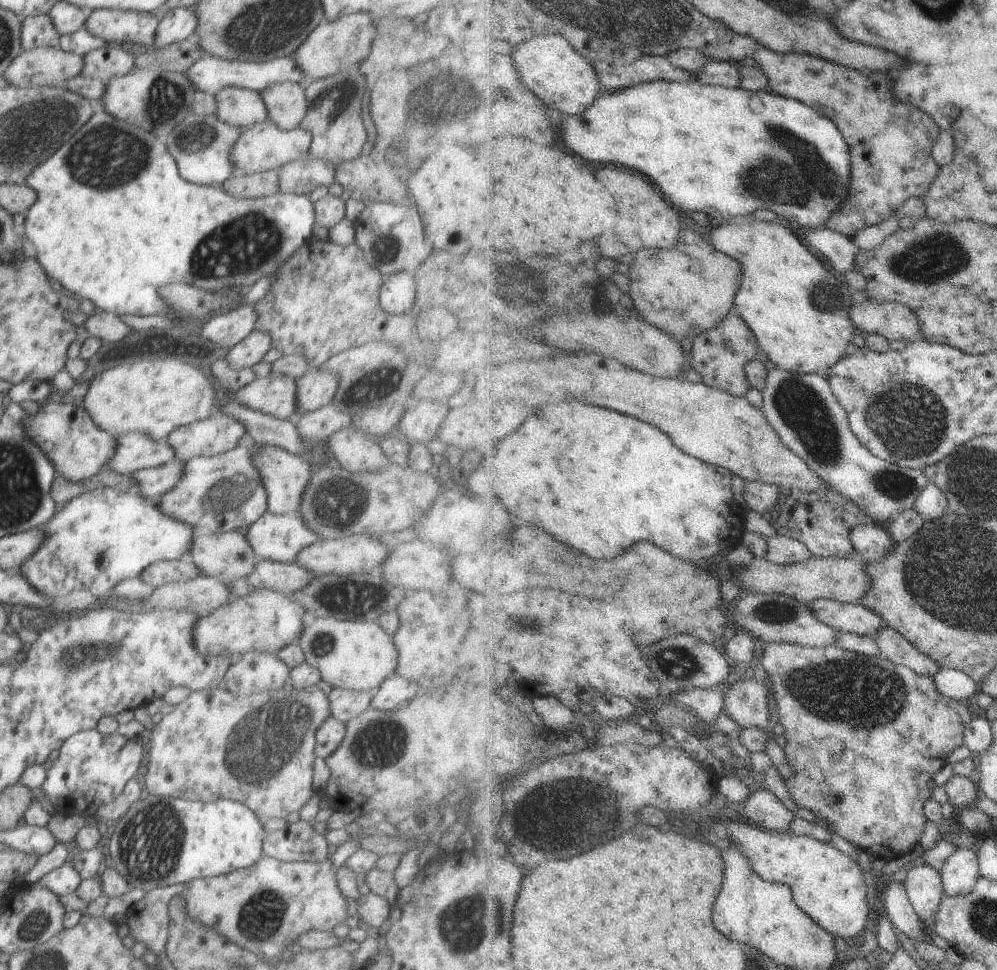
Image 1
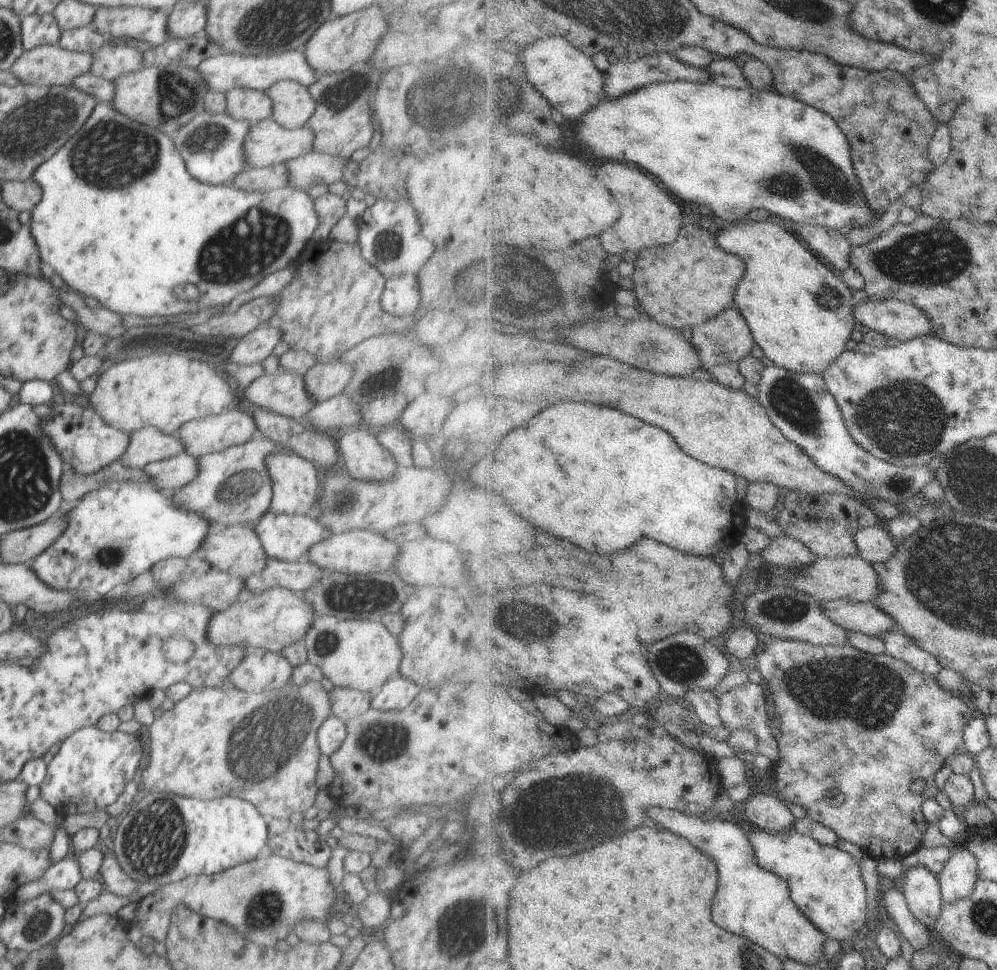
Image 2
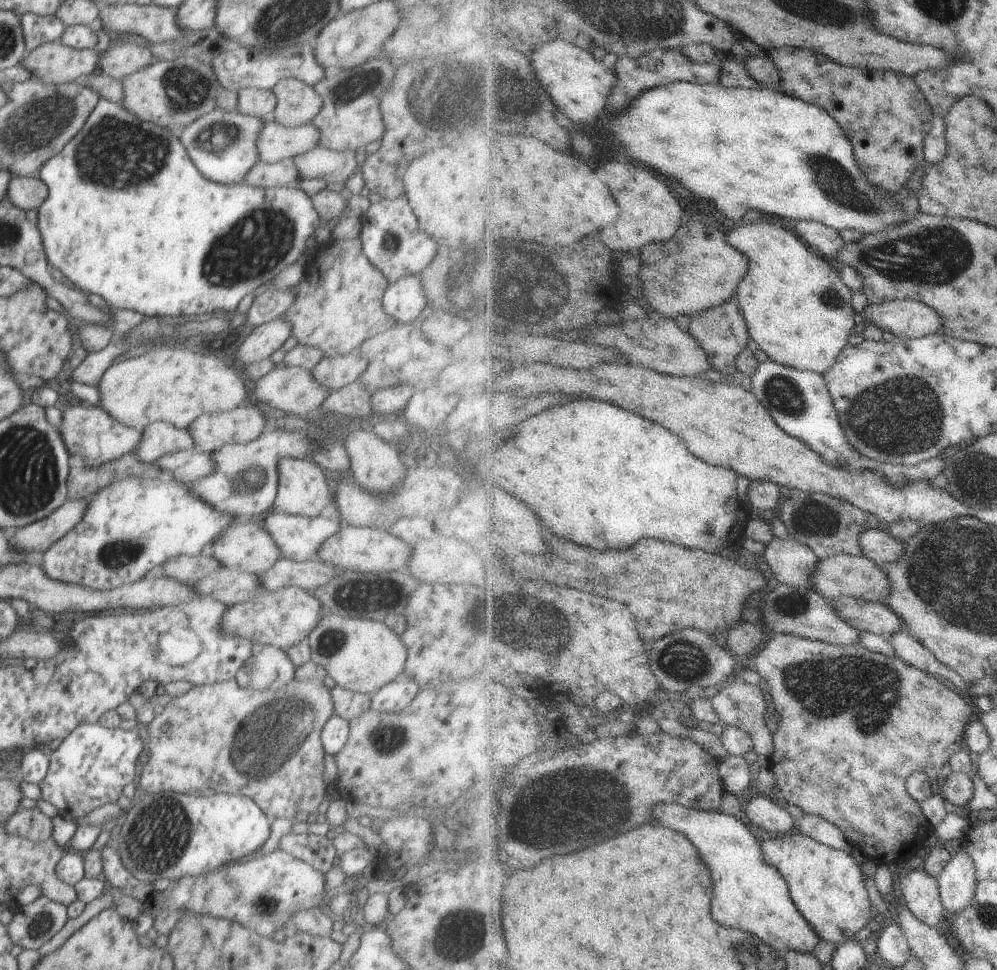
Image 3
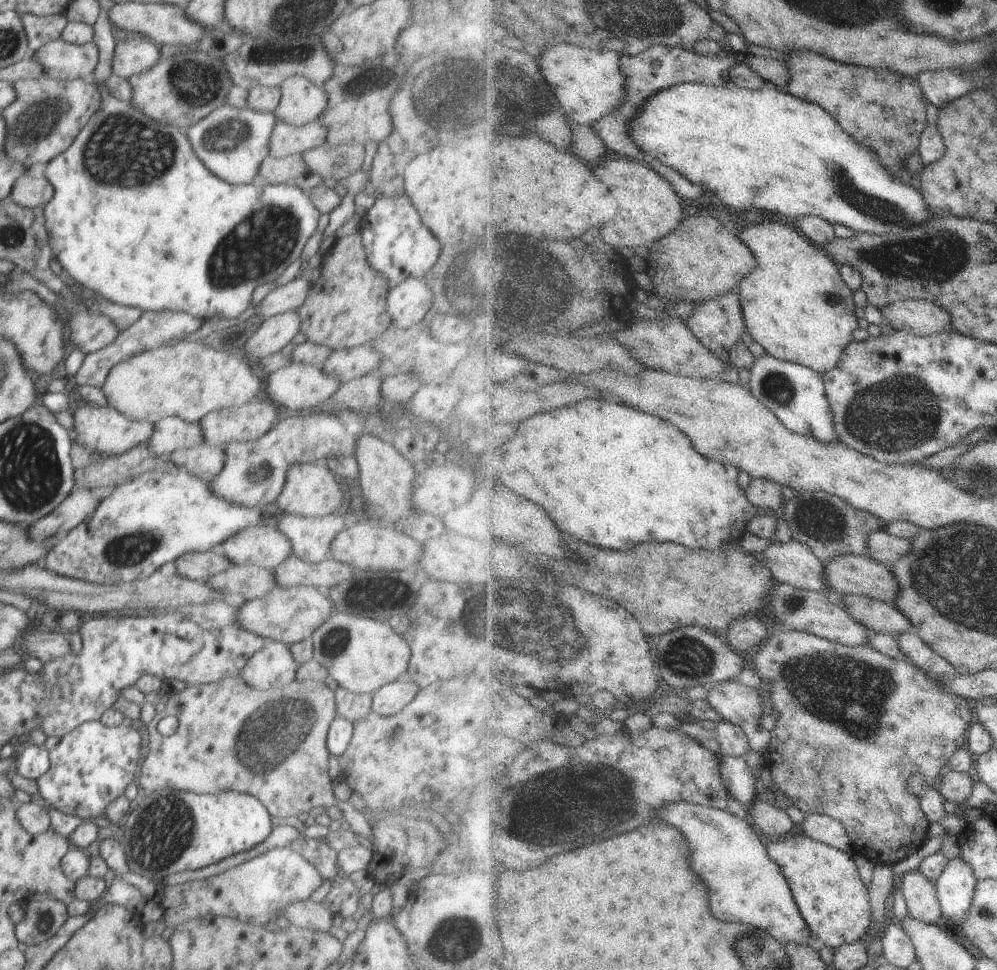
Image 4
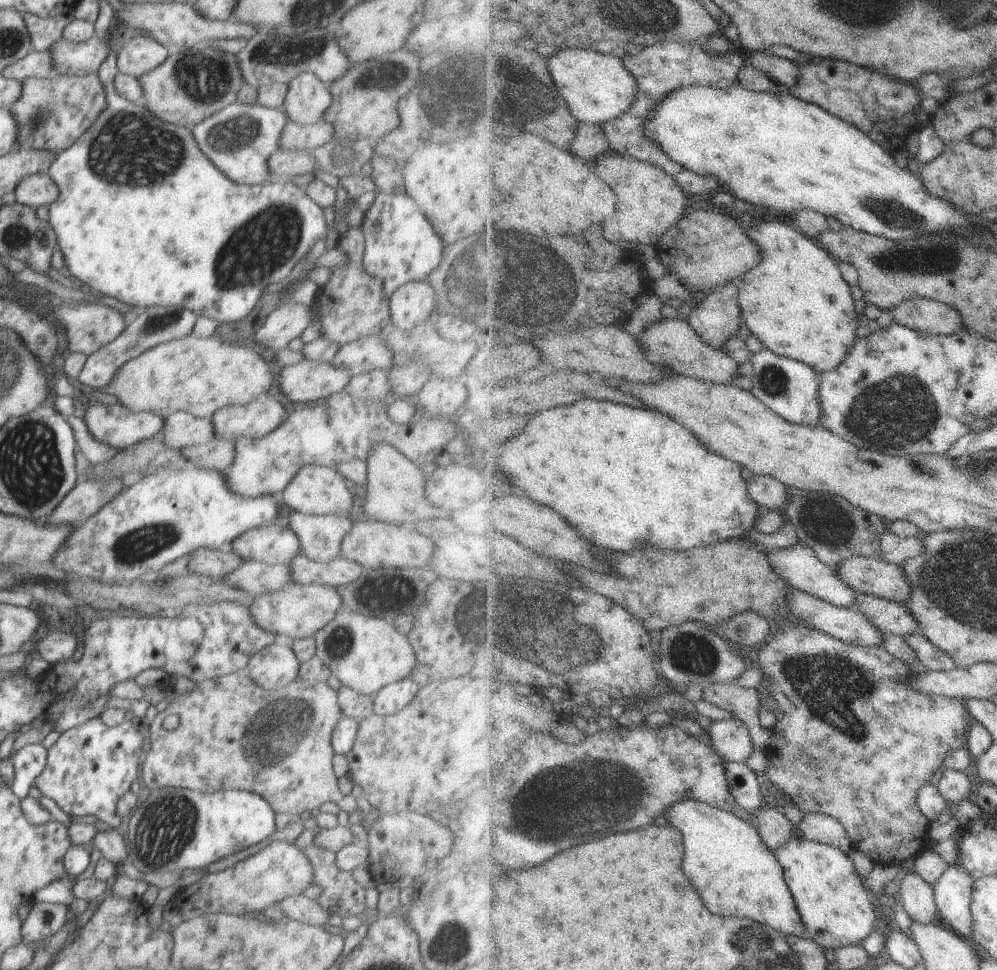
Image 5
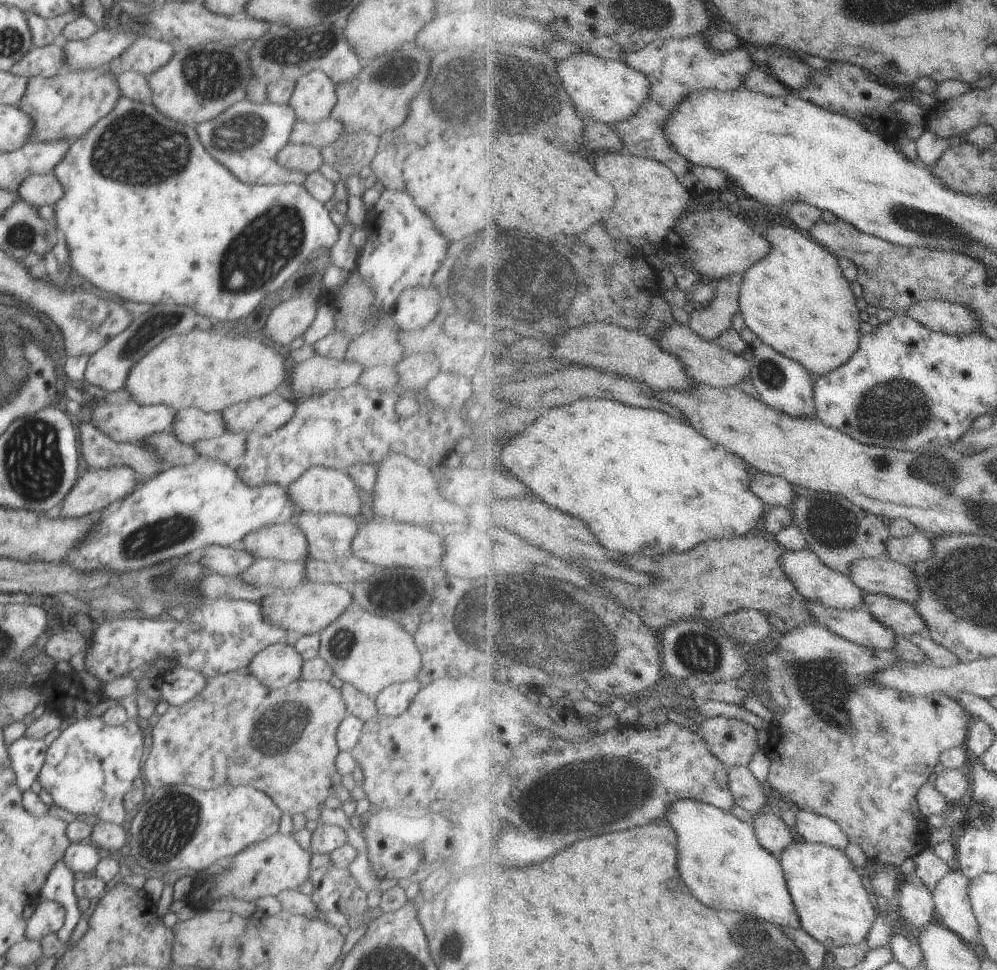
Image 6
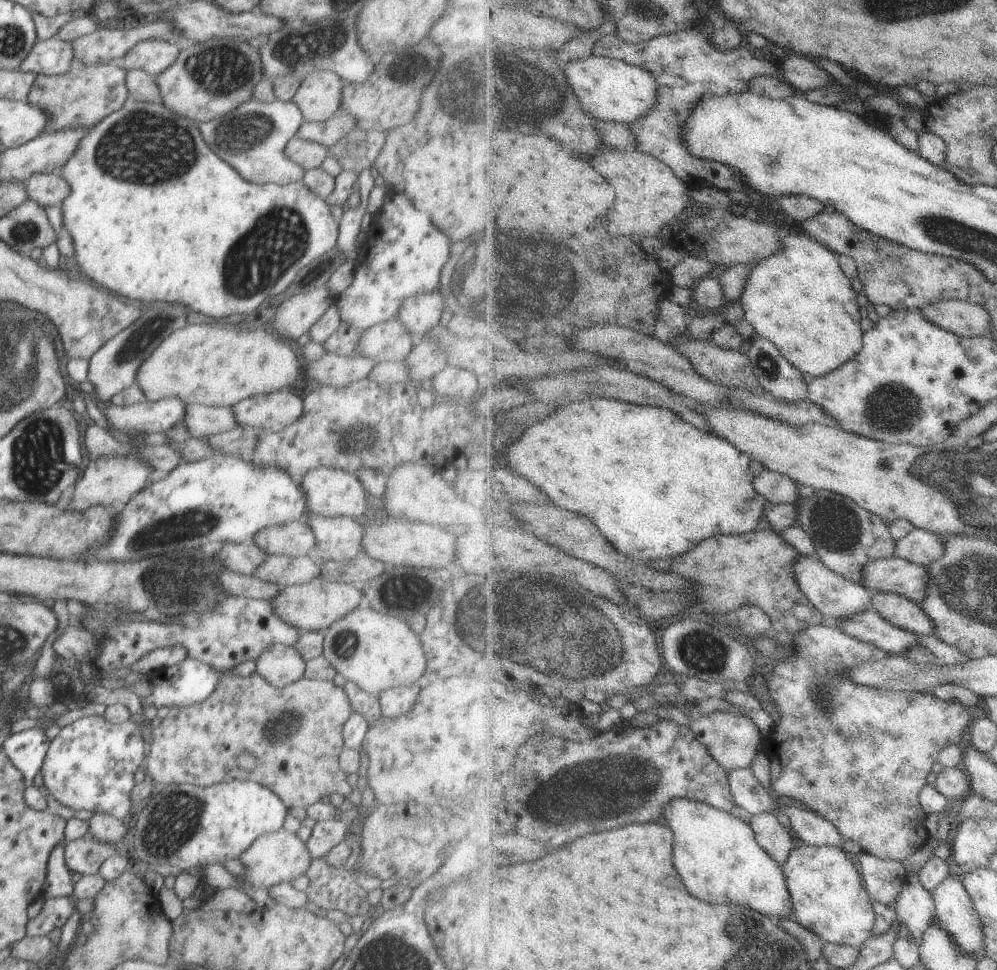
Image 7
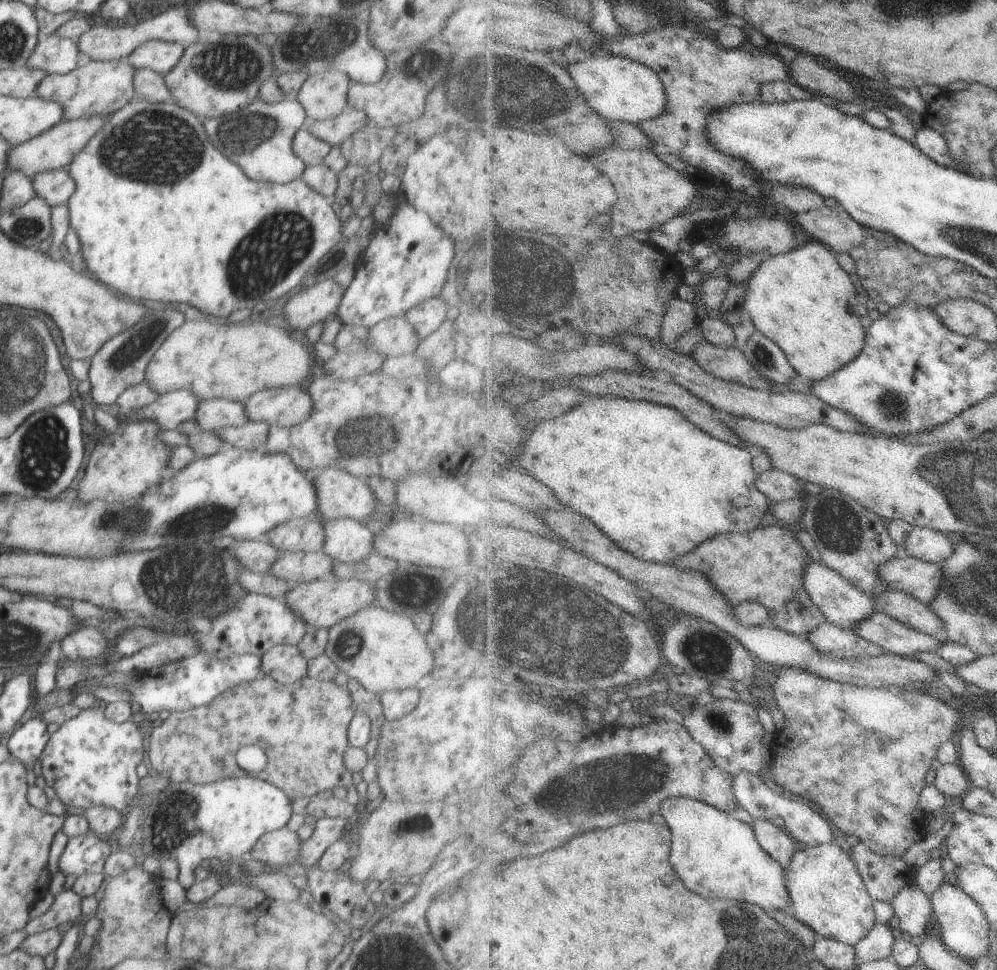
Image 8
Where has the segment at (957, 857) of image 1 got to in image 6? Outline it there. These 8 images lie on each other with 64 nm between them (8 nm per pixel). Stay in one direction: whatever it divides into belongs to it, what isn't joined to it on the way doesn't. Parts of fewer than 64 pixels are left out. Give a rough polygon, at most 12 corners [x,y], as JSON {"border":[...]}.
{"border":[[953,868],[932,890],[935,919],[979,950],[970,881]]}

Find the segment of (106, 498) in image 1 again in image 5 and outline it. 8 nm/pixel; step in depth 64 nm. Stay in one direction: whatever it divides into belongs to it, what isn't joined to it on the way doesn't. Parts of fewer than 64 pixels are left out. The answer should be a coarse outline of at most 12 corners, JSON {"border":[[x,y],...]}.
{"border":[[222,472],[140,476],[51,558],[104,583],[272,525]]}

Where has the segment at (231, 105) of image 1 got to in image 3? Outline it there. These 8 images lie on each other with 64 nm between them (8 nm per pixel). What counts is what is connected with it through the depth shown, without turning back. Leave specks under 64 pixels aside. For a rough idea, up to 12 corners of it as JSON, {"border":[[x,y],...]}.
{"border":[[274,90],[238,91],[236,111],[265,120],[276,108]]}

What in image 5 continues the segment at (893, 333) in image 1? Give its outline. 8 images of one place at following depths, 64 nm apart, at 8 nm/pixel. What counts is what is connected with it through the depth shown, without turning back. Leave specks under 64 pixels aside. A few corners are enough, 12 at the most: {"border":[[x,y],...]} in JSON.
{"border":[[932,299],[906,301],[894,322],[926,335],[951,335],[963,326],[957,310]]}

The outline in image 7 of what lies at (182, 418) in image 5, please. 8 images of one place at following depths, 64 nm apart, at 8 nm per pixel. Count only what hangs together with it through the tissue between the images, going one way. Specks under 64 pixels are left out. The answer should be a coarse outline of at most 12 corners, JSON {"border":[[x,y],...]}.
{"border":[[188,405],[182,422],[205,440],[238,426],[231,407]]}

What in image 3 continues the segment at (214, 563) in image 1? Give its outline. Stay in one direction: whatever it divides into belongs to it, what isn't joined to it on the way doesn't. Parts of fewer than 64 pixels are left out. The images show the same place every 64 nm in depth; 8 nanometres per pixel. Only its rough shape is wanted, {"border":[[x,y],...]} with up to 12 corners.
{"border":[[234,521],[212,544],[224,567],[261,575],[282,558],[270,534]]}

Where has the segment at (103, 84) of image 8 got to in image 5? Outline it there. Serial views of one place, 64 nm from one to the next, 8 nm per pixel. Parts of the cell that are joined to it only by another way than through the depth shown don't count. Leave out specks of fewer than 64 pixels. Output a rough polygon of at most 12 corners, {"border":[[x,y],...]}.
{"border":[[96,73],[21,81],[18,147],[56,155],[105,109]]}

